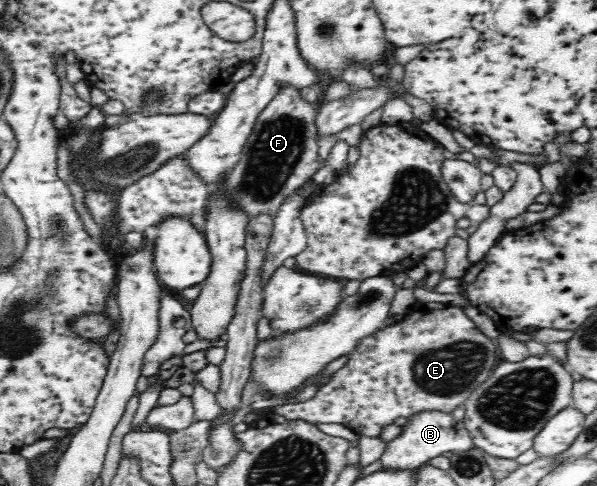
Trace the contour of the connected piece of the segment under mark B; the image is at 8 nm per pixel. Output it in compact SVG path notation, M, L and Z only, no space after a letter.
M418 411L406 417L406 425L401 429L400 434L385 443L384 453L381 455L382 468L413 468L448 452L475 447L464 423L458 423L451 414L442 411Z

